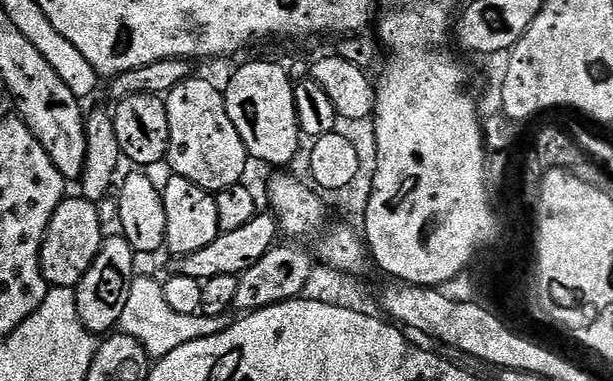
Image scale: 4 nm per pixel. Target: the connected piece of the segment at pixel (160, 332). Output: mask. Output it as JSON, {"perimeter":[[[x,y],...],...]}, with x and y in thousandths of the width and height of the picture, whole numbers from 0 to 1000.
{"perimeter":[[[228,719],[214,740],[214,777],[204,790],[204,822],[197,832],[192,866],[202,879],[215,879],[254,945],[268,942],[282,916],[295,916],[295,906],[308,906],[308,895],[321,895],[334,885],[347,885],[367,864],[374,864],[378,840],[370,827],[303,829],[289,822],[274,798],[266,766],[268,745],[243,724]]]}

